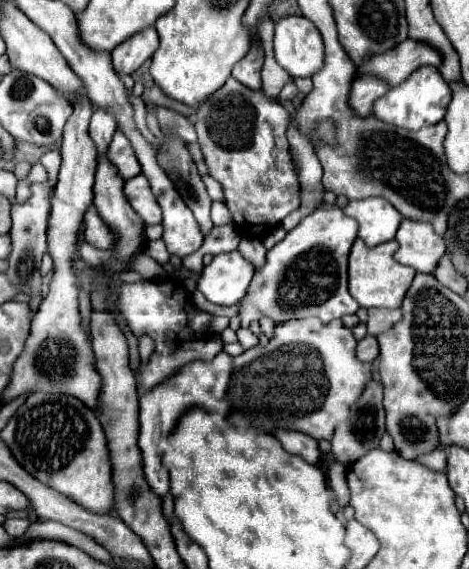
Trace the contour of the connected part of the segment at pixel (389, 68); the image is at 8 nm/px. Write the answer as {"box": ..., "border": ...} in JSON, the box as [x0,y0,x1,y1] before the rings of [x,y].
{"box":[359,38,443,86],"border":[[[407,38],[405,42],[397,44],[395,48],[383,52],[383,54],[375,54],[365,66],[359,66],[359,76],[363,74],[375,74],[383,80],[389,82],[389,86],[397,86],[401,84],[413,70],[417,70],[419,66],[439,66],[443,62],[441,52],[437,52],[437,48],[425,44],[425,42],[417,42]]]}

